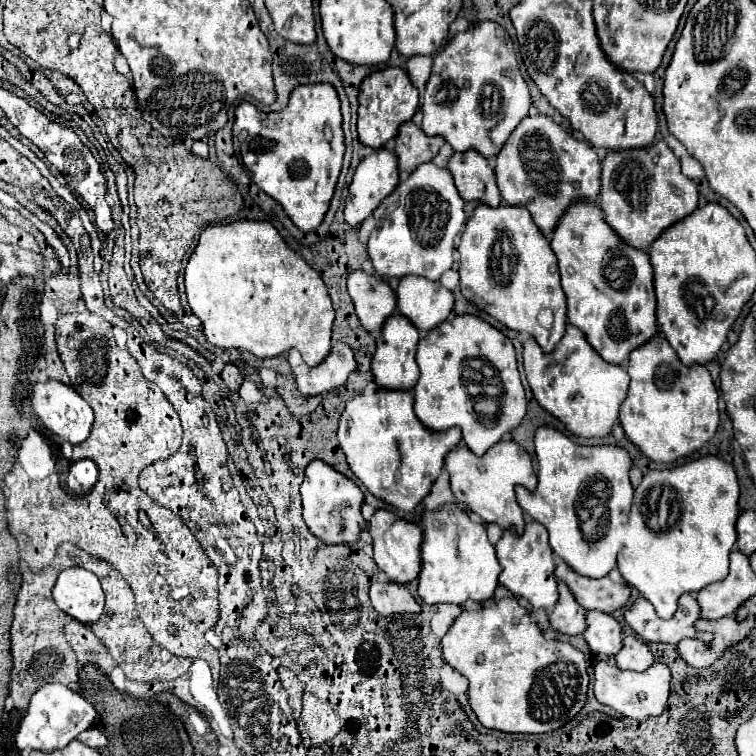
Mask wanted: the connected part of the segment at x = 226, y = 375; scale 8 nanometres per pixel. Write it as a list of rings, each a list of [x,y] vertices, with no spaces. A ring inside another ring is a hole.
[[[226,364],[220,376],[222,376],[222,380],[228,384],[228,388],[234,390],[234,392],[240,388],[240,384],[242,384],[242,380],[244,380],[242,374],[240,374],[240,370],[238,370],[234,364]]]

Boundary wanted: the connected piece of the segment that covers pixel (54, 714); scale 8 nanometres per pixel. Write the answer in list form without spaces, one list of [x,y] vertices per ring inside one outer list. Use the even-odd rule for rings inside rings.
[[[48,684],[48,686],[42,686],[30,700],[30,708],[26,712],[26,716],[22,718],[20,722],[20,730],[16,734],[16,742],[18,742],[18,748],[34,748],[34,750],[42,750],[42,752],[54,752],[58,748],[64,748],[68,746],[80,732],[88,730],[92,724],[94,724],[94,718],[96,718],[96,710],[94,706],[84,700],[80,694],[72,692],[68,686],[64,684]],[[40,714],[48,714],[46,716],[46,722],[42,718],[40,722]]]

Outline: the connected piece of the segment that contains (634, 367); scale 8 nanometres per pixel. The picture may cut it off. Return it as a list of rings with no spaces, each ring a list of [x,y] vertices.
[[[656,334],[648,346],[640,346],[628,358],[626,370],[632,378],[628,398],[620,408],[622,428],[642,454],[660,464],[672,464],[702,448],[720,422],[718,392],[704,366],[684,366],[664,334]]]

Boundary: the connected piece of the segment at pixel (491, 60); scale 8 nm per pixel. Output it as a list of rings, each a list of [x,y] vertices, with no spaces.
[[[480,22],[468,28],[466,32],[456,34],[452,42],[440,54],[434,56],[432,76],[426,84],[422,104],[422,130],[428,136],[442,136],[454,148],[454,152],[476,150],[484,158],[494,158],[508,140],[508,136],[514,132],[514,128],[520,124],[520,120],[528,116],[530,106],[530,90],[524,78],[520,76],[510,36],[502,26],[494,22]]]

